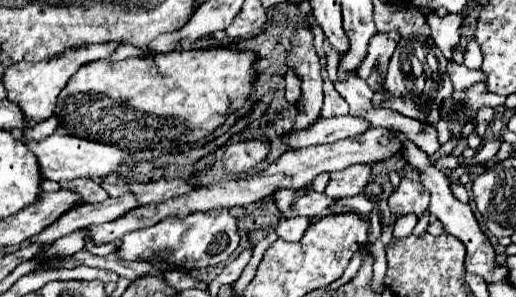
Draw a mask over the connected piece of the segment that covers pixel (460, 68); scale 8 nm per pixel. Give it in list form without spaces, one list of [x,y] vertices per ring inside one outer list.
[[[449,60],[447,74],[449,74],[449,78],[453,80],[453,86],[455,86],[455,94],[453,94],[455,102],[463,102],[461,92],[465,88],[469,88],[475,82],[485,82],[485,72],[481,68],[479,70],[469,70],[465,64],[457,64],[455,60]]]

